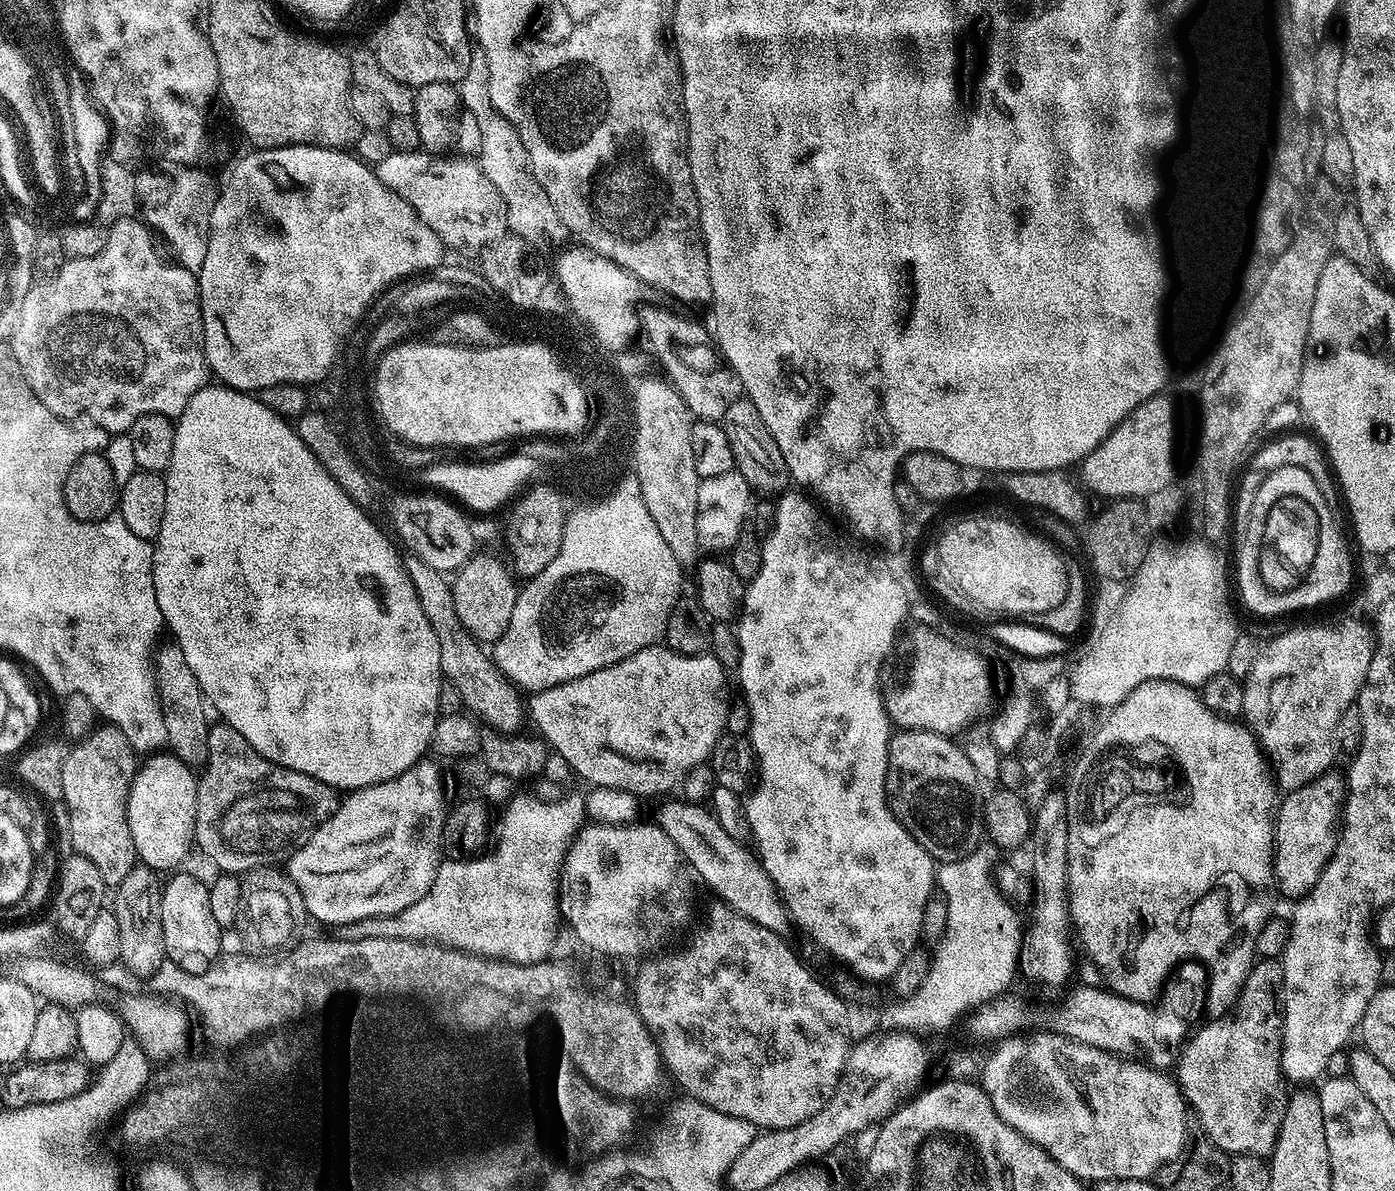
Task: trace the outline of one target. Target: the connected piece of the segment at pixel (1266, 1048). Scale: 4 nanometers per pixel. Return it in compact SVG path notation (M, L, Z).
M1260 958L1253 963L1250 974L1246 978L1246 982L1240 988L1240 996L1236 999L1236 1004L1227 1016L1218 1016L1209 1019L1205 1028L1200 1028L1188 1040L1188 1045L1181 1047L1178 1052L1178 1059L1175 1061L1174 1071L1175 1079L1180 1085L1180 1091L1184 1093L1184 1099L1187 1107L1196 1111L1196 1116L1200 1119L1200 1124L1204 1127L1203 1135L1212 1143L1217 1144L1223 1152L1235 1154L1237 1156L1262 1156L1271 1157L1276 1139L1278 1138L1278 1130L1282 1126L1282 1114L1286 1114L1286 1106L1288 1105L1288 1097L1290 1095L1289 1081L1285 1080L1284 1072L1280 1068L1280 1037L1284 1027L1284 1018L1282 1015L1282 985L1284 982L1284 965L1276 958Z

